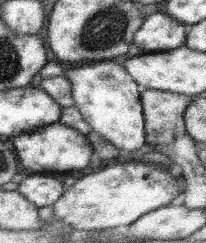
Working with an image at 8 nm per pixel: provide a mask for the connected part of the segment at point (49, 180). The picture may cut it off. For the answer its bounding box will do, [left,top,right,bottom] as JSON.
[17,174,67,208]

